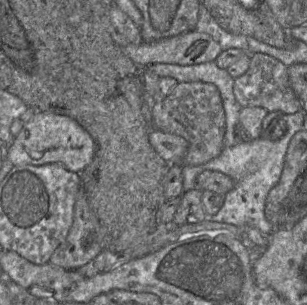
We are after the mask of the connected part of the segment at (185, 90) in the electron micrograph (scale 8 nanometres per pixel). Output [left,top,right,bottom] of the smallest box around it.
[151,82,225,166]

